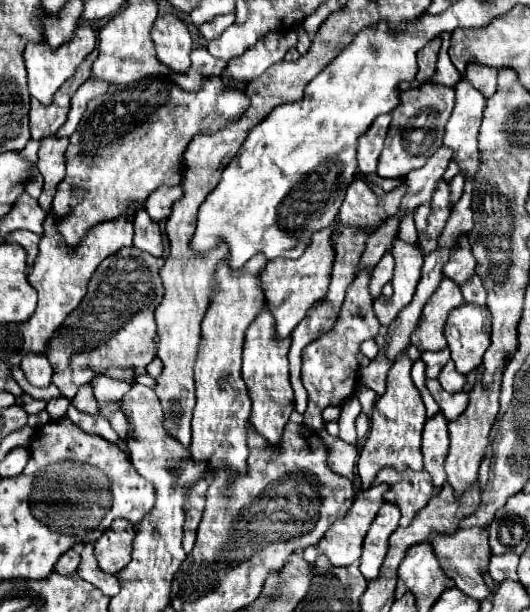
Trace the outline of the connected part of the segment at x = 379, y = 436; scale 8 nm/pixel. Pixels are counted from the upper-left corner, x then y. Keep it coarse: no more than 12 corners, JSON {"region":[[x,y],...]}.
{"region":[[402,353],[372,409],[360,492],[382,467],[424,469],[426,421]]}

